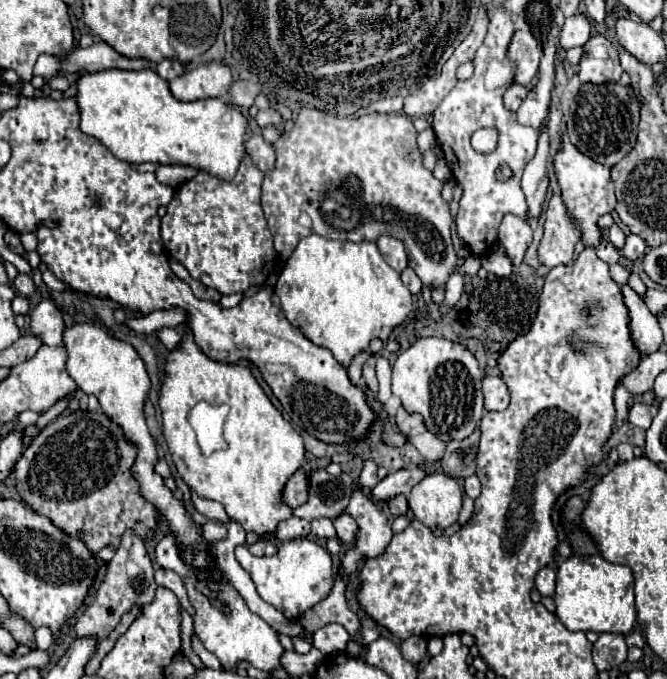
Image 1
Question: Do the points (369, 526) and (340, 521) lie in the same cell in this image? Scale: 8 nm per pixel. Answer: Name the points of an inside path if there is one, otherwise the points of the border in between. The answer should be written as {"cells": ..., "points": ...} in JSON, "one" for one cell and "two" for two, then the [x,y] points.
{"cells":"two","points":[[345,512],[349,513],[356,520],[356,523],[359,527],[357,538],[354,541],[354,544],[351,547],[346,547]]}

